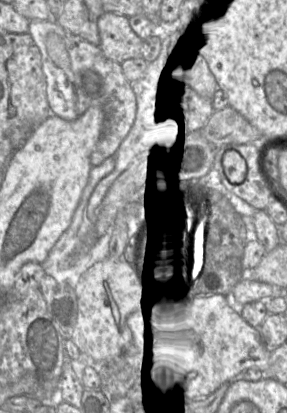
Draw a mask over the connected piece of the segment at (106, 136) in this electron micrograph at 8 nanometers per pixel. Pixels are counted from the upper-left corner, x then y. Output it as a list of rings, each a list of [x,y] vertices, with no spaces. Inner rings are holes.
[[[56,18],[32,19],[29,31],[41,53],[42,69],[46,78],[46,94],[54,115],[73,121],[83,115],[92,106],[103,108],[105,119],[102,133],[90,156],[90,164],[100,165],[108,157],[114,156],[124,138],[129,133],[136,116],[136,96],[123,74],[121,64],[106,57],[99,45],[72,33],[57,23]],[[55,32],[65,42],[71,59],[71,68],[64,71],[59,68],[47,52],[45,39],[48,33]]]

